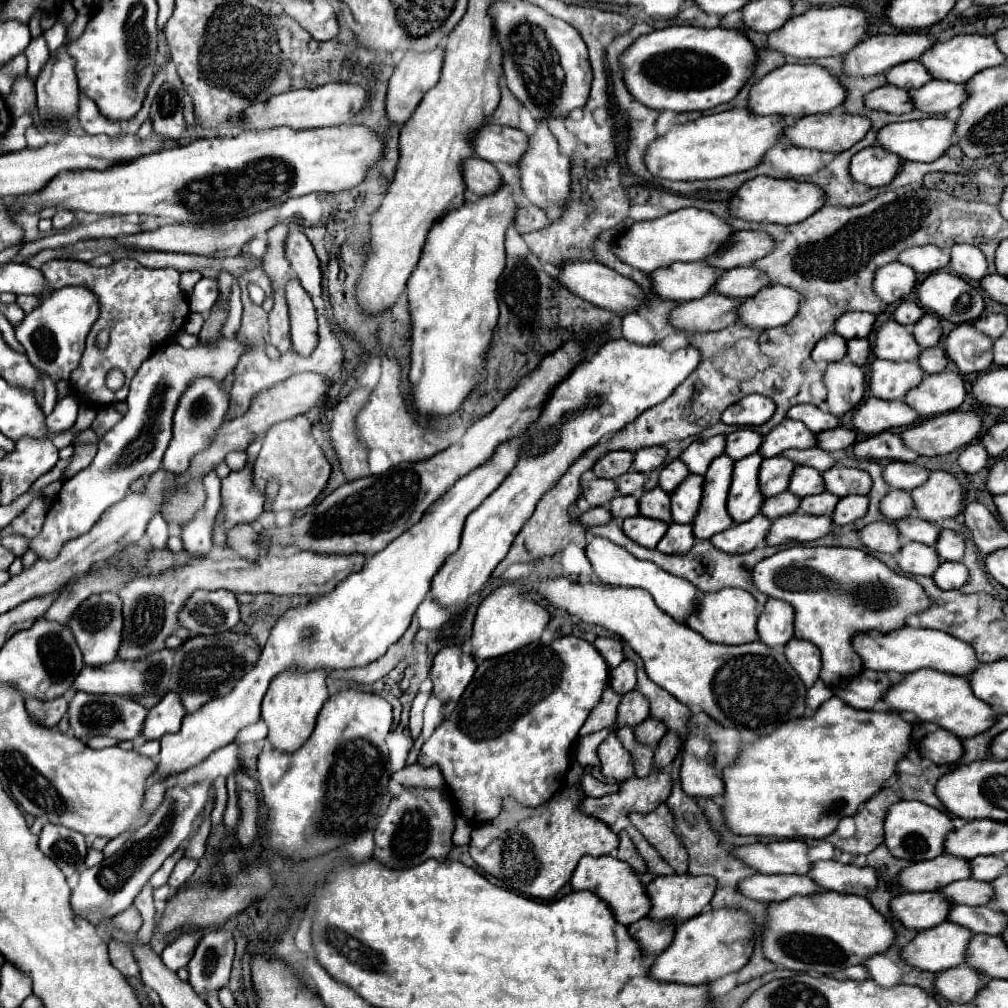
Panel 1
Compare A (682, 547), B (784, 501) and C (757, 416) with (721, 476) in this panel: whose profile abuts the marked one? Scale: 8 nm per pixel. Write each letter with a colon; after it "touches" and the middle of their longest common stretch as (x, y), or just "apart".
A: touches (693, 532)
B: apart
C: apart

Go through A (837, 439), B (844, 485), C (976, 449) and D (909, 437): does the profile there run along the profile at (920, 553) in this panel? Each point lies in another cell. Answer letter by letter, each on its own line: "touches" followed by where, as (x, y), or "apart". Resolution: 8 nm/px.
A: apart
B: apart
C: apart
D: apart

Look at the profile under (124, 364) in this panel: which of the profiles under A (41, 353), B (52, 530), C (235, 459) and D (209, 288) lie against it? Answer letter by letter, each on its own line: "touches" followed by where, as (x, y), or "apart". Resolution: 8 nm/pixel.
A: touches (93, 323)
B: touches (140, 366)
C: apart
D: touches (188, 304)

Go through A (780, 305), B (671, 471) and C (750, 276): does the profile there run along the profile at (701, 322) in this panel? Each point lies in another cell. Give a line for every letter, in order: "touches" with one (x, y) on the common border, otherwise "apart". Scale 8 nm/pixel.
A: touches (737, 311)
B: apart
C: touches (727, 295)

